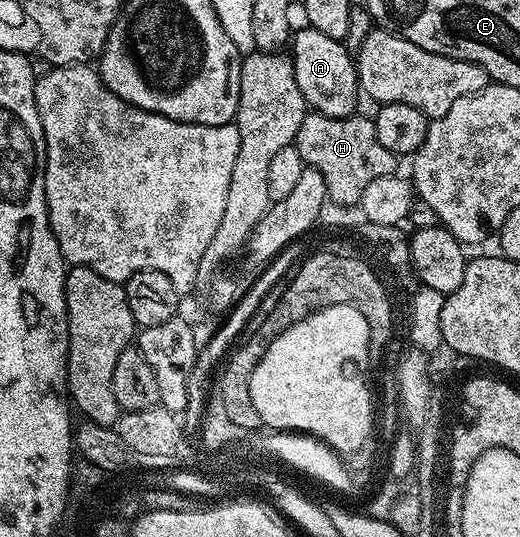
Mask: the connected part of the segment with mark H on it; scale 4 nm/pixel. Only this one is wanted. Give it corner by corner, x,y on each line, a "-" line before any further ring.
315,111
309,112
302,127
298,127
294,142
301,162
307,168
322,171
329,195
339,198
339,201
354,201
356,197
362,197
364,188
373,179
391,177
397,172
397,154
386,151
386,147
378,143
372,117
360,116
327,117

